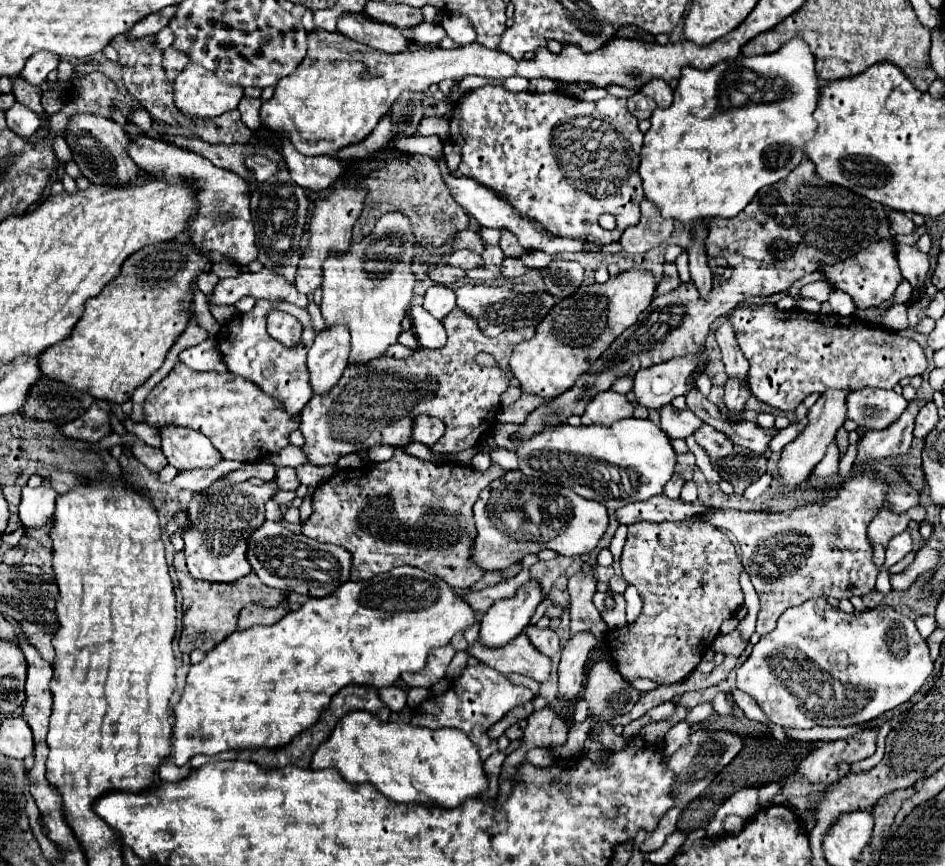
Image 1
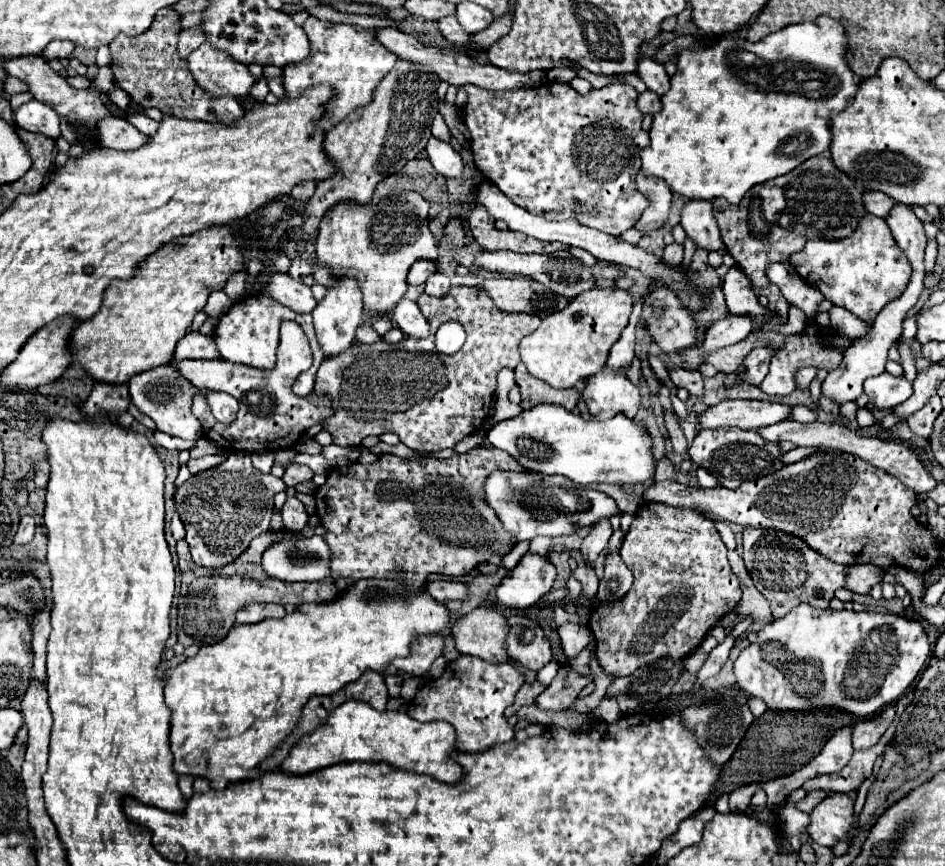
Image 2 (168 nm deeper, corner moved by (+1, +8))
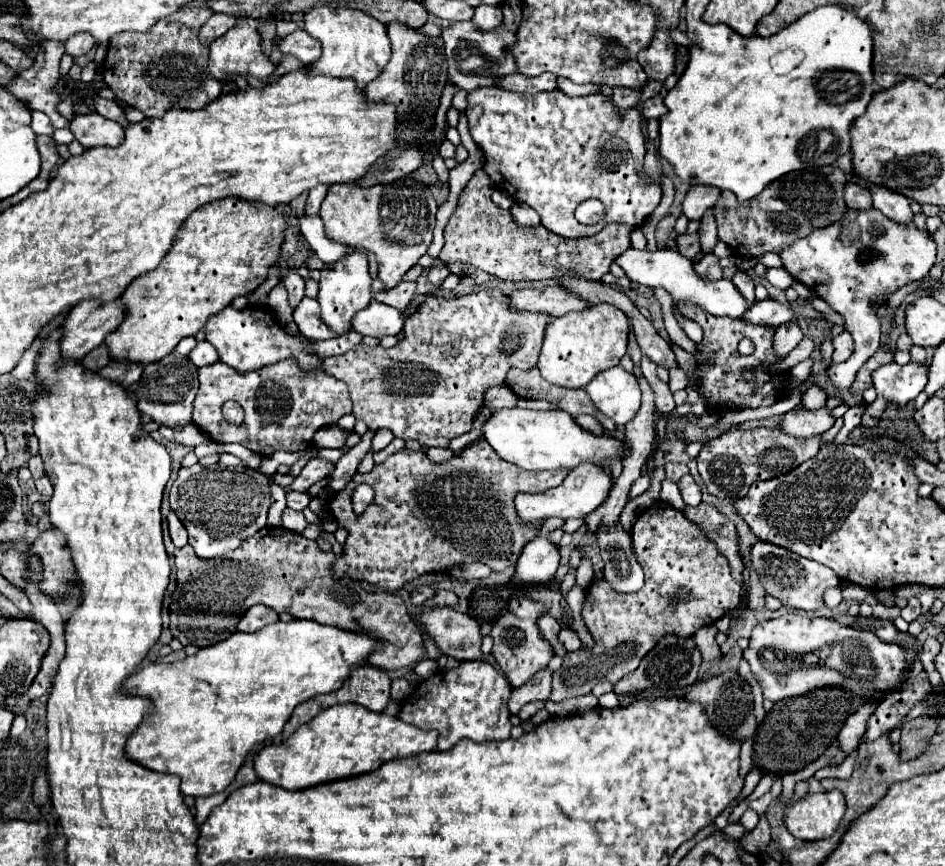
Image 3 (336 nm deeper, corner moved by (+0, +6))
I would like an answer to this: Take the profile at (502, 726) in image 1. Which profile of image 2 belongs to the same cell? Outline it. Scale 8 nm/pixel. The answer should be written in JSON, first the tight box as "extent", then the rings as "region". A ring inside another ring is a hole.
{"extent":[506,680,546,718],"region":[[[534,680],[534,682],[524,682],[522,688],[518,690],[518,694],[516,694],[516,702],[506,710],[506,716],[510,718],[512,714],[518,712],[518,708],[528,706],[528,704],[534,704],[536,698],[538,698],[538,694],[540,694],[544,688],[546,688],[546,686],[542,686],[538,680]]]}

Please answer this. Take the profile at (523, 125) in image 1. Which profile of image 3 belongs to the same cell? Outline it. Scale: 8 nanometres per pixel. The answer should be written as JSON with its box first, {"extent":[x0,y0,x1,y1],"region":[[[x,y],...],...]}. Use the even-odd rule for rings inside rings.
{"extent":[465,86,661,236],"region":[[[489,86],[477,88],[467,94],[465,114],[469,118],[471,138],[483,152],[483,170],[493,180],[493,184],[505,190],[515,202],[531,206],[541,216],[541,224],[559,236],[593,236],[595,232],[599,232],[599,228],[611,222],[641,226],[647,220],[647,216],[659,206],[661,186],[641,176],[641,164],[629,150],[629,142],[637,142],[641,146],[645,144],[641,130],[641,112],[637,108],[629,108],[627,112],[623,112],[613,102],[613,96],[597,92],[573,98],[561,90],[527,96]],[[591,196],[599,198],[605,204],[605,218],[595,226],[583,226],[575,220],[573,212],[579,206],[579,202]]]}

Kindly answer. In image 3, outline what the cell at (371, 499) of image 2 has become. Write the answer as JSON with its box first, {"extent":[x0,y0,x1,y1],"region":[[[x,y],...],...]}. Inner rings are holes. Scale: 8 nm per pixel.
{"extent":[329,440,569,592],"region":[[[477,440],[451,460],[435,464],[427,458],[425,452],[399,450],[391,454],[383,464],[375,466],[367,474],[355,474],[351,482],[341,492],[333,492],[329,498],[329,510],[337,522],[337,526],[349,532],[343,554],[339,554],[331,566],[333,576],[351,576],[355,580],[367,580],[373,586],[385,588],[389,592],[401,590],[407,582],[429,574],[429,572],[451,572],[457,566],[483,562],[491,566],[495,572],[505,570],[507,566],[515,566],[523,546],[533,540],[539,532],[541,522],[527,524],[515,514],[513,496],[517,492],[545,492],[553,486],[559,486],[569,472],[531,472],[519,466],[513,466],[499,458],[499,454],[487,444],[487,440]],[[357,484],[369,484],[377,492],[375,500],[367,506],[367,510],[357,516],[351,506],[351,492]]]}

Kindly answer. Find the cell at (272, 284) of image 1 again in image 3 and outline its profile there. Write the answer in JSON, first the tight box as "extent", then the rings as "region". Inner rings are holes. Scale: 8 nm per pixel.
{"extent":[293,296,335,340],"region":[[[303,296],[303,300],[299,302],[299,308],[293,310],[293,320],[299,326],[299,330],[303,332],[303,336],[307,336],[309,340],[327,340],[327,338],[335,336],[323,324],[323,320],[319,316],[319,302],[315,298]]]}

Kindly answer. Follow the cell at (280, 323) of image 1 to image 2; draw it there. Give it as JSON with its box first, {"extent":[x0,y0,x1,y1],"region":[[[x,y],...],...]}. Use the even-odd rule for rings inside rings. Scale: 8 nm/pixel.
{"extent":[172,322,334,452],"region":[[[286,322],[282,324],[282,336],[280,336],[280,354],[278,362],[272,370],[260,370],[250,368],[242,364],[230,364],[222,358],[218,360],[186,360],[178,362],[172,360],[180,370],[182,376],[188,378],[196,386],[196,400],[192,406],[194,416],[202,424],[202,432],[206,438],[214,440],[220,448],[230,452],[266,452],[266,450],[286,450],[292,448],[292,442],[298,444],[302,436],[308,432],[308,428],[324,422],[332,416],[334,404],[328,394],[308,394],[304,398],[294,396],[292,382],[300,374],[300,370],[306,370],[312,364],[312,350],[308,344],[308,338],[304,330],[294,324]],[[208,392],[226,392],[234,396],[240,404],[240,412],[236,422],[222,424],[214,420],[210,406],[206,402]]]}

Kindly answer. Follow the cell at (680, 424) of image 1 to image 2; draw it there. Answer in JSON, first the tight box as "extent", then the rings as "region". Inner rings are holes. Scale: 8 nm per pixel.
{"extent":[700,400,790,430],"region":[[[724,400],[700,414],[700,424],[702,428],[728,426],[740,430],[758,430],[790,420],[790,416],[790,406],[784,404],[760,400]]]}

